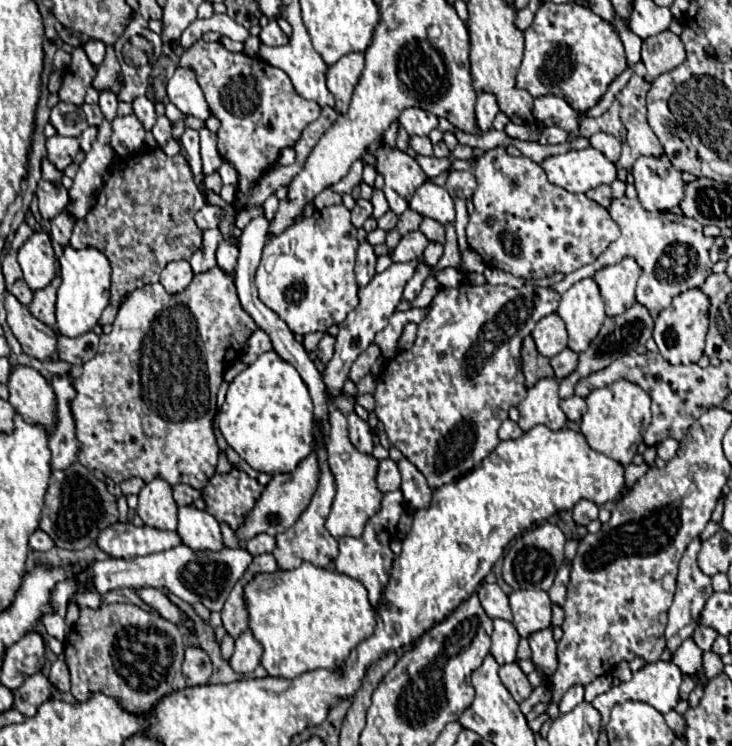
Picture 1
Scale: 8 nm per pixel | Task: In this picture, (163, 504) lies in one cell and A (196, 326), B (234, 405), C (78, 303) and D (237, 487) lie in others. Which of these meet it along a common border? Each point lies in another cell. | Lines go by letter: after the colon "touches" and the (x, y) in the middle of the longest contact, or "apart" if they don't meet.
A: touches (162, 479)
B: apart
C: apart
D: apart

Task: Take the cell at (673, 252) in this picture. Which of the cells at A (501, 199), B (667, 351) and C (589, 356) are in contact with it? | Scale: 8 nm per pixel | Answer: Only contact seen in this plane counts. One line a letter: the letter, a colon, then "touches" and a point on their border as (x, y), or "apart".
A: touches (608, 244)
B: touches (674, 298)
C: touches (646, 309)

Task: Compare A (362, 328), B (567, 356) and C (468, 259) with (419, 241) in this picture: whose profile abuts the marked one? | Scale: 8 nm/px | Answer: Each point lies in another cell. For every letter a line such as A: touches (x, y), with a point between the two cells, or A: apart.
A: touches (405, 261)
B: apart
C: apart

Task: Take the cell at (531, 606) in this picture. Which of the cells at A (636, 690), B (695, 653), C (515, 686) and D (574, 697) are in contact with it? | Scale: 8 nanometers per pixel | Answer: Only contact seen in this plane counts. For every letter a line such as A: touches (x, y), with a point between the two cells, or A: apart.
A: apart
B: apart
C: apart
D: apart

